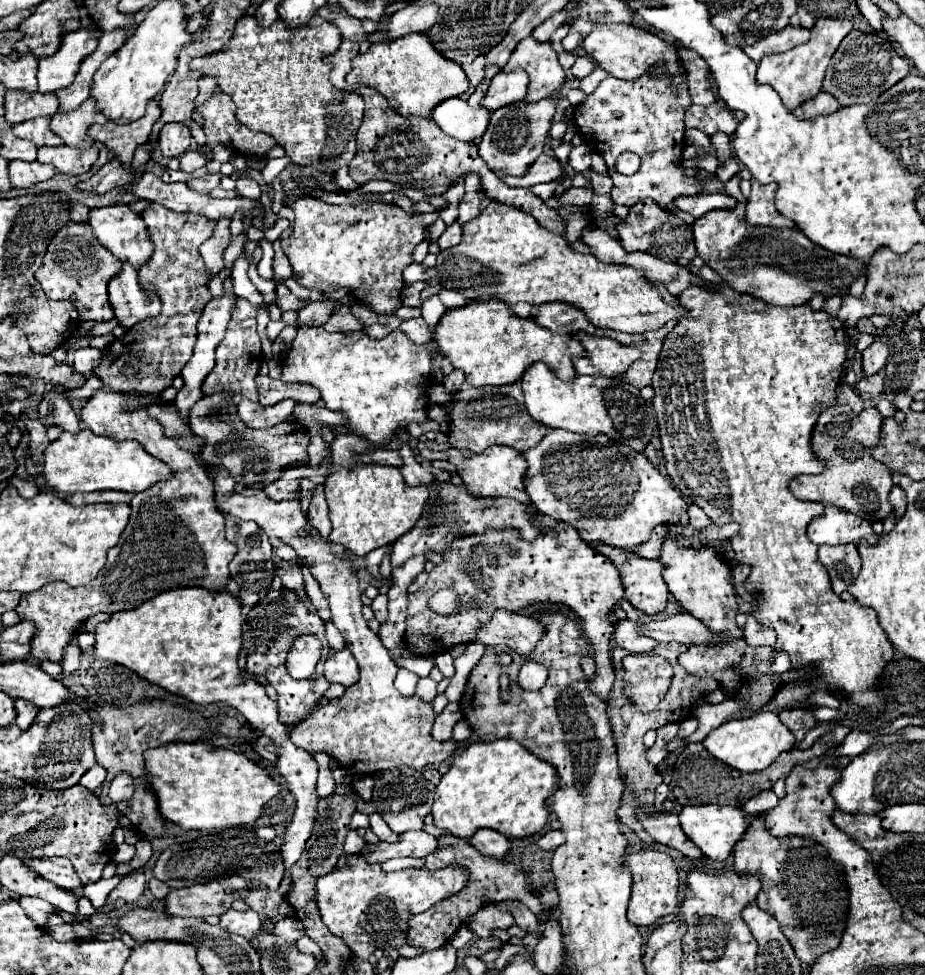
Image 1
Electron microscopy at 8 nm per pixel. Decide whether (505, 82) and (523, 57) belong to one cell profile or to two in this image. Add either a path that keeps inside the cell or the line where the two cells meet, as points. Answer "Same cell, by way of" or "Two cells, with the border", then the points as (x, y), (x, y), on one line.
Two cells, with the border (503, 70), (507, 72), (522, 70), (525, 71), (525, 74), (528, 74), (529, 85), (527, 88), (525, 100)

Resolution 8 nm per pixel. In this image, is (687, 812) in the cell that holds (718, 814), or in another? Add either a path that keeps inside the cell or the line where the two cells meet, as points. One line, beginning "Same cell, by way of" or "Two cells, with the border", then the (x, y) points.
Same cell, by way of (702, 812)

